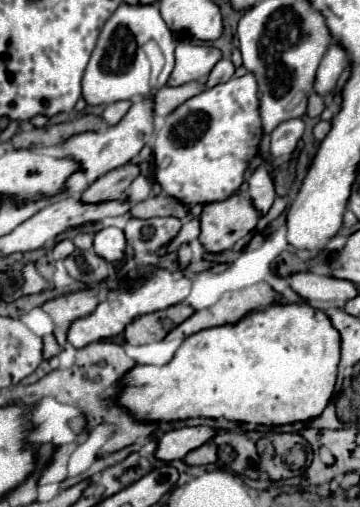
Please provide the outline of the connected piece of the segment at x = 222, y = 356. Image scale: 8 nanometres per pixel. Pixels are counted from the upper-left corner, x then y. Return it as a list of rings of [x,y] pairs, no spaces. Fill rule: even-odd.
[[[294,301],[286,305],[276,303],[276,305],[270,305],[268,309],[252,311],[250,315],[246,315],[246,319],[240,319],[238,323],[232,323],[232,325],[228,323],[222,327],[212,327],[212,329],[204,329],[200,333],[190,335],[166,365],[160,365],[160,367],[158,365],[134,365],[134,371],[126,375],[126,383],[118,387],[118,405],[124,407],[128,415],[138,423],[154,423],[154,421],[172,423],[172,421],[184,421],[190,417],[208,417],[208,419],[224,417],[230,421],[256,423],[256,425],[288,425],[296,421],[308,421],[308,419],[318,417],[326,409],[332,397],[332,391],[334,391],[334,383],[338,375],[338,361],[340,361],[340,335],[324,311],[314,309],[308,301]]]

